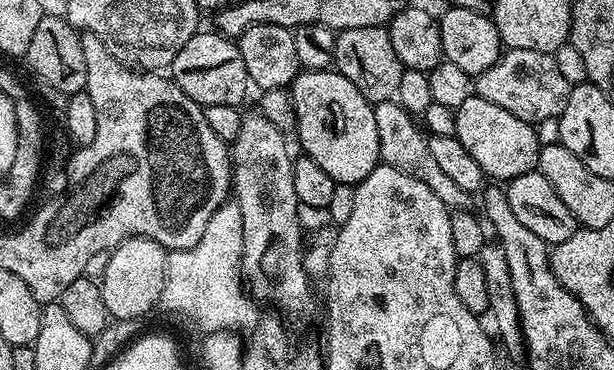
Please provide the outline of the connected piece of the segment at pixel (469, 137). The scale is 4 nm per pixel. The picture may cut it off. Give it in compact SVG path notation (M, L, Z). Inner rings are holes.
M470 96L466 103L456 109L456 136L474 155L478 167L482 167L485 178L495 179L497 182L506 183L523 173L531 173L537 168L540 159L541 138L536 138L536 133L531 124L518 115L510 115L510 111L498 107L498 103L490 103L490 99Z

